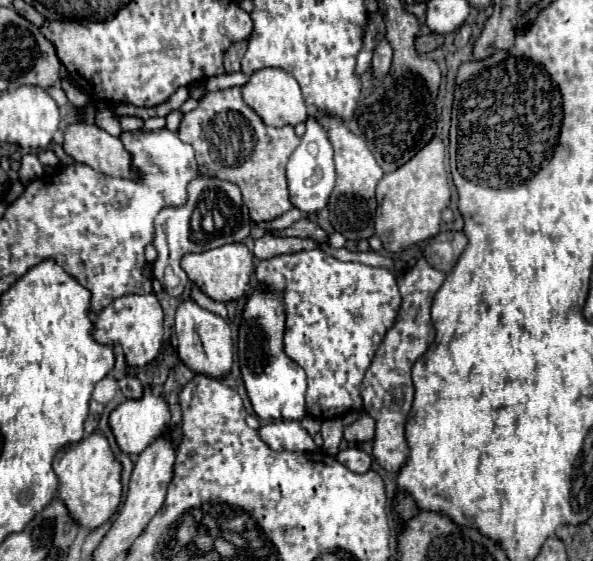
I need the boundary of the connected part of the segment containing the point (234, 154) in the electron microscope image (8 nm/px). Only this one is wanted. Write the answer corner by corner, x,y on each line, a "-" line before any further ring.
240,88
216,90
202,96
198,108
184,114
178,134
180,140
194,146
196,162
204,176
216,176
240,186
244,204
248,206
254,222
274,220
292,208
286,184
286,164
298,148
300,138
294,134
292,126
266,126
262,118
242,100

